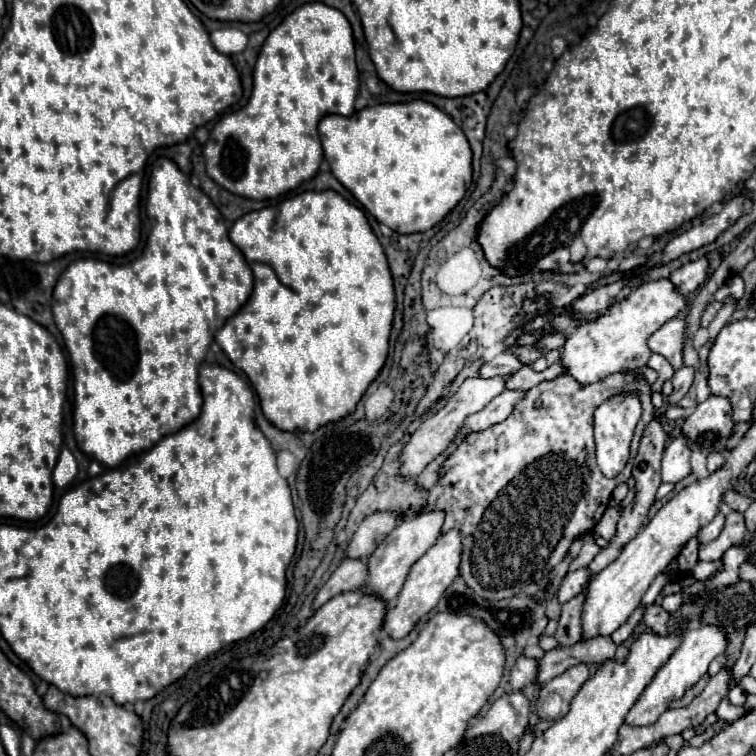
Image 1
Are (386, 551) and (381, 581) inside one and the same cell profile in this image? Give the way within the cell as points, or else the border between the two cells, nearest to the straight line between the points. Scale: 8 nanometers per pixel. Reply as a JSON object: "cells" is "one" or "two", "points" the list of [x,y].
{"cells":"one","points":[[383,566]]}

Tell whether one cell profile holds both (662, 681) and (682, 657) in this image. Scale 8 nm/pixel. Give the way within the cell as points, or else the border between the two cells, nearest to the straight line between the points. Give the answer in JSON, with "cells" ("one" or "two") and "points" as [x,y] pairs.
{"cells":"one","points":[[665,672]]}

